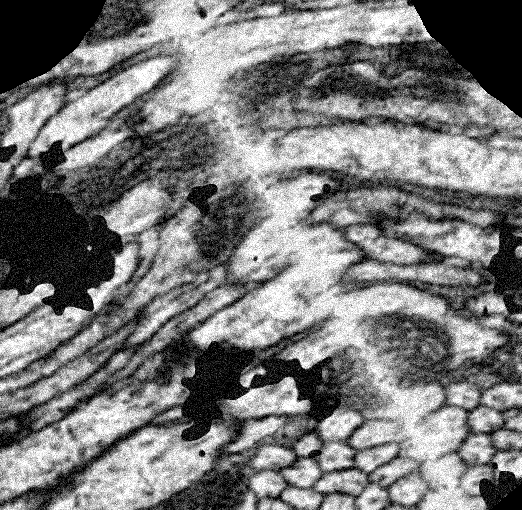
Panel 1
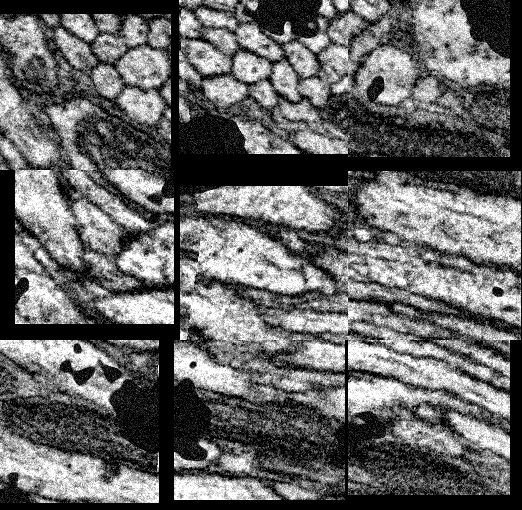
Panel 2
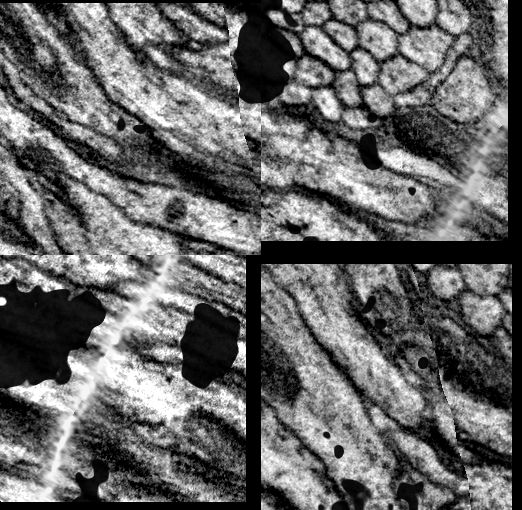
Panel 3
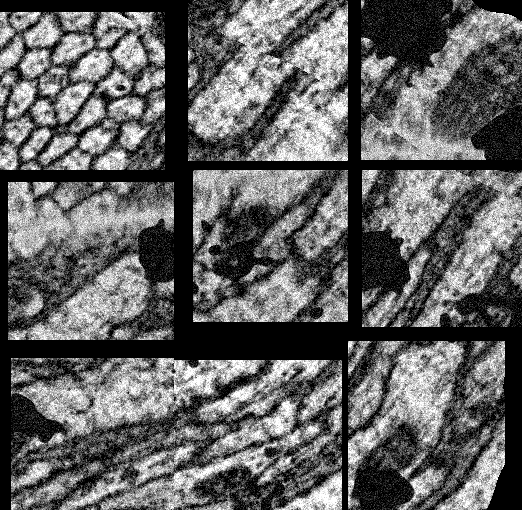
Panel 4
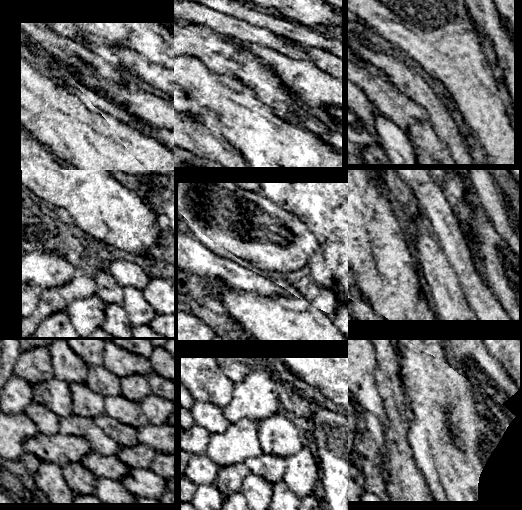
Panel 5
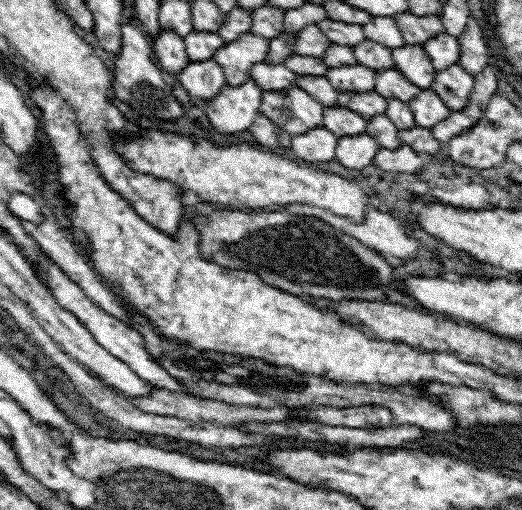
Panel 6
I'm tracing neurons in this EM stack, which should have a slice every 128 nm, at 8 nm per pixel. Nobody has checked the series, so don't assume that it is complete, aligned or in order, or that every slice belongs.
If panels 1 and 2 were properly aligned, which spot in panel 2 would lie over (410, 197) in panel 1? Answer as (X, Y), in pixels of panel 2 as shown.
(25, 226)

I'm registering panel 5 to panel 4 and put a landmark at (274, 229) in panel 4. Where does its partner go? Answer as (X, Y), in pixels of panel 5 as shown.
(241, 193)

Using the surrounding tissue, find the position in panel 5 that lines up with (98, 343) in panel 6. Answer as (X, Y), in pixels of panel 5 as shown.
(413, 158)

